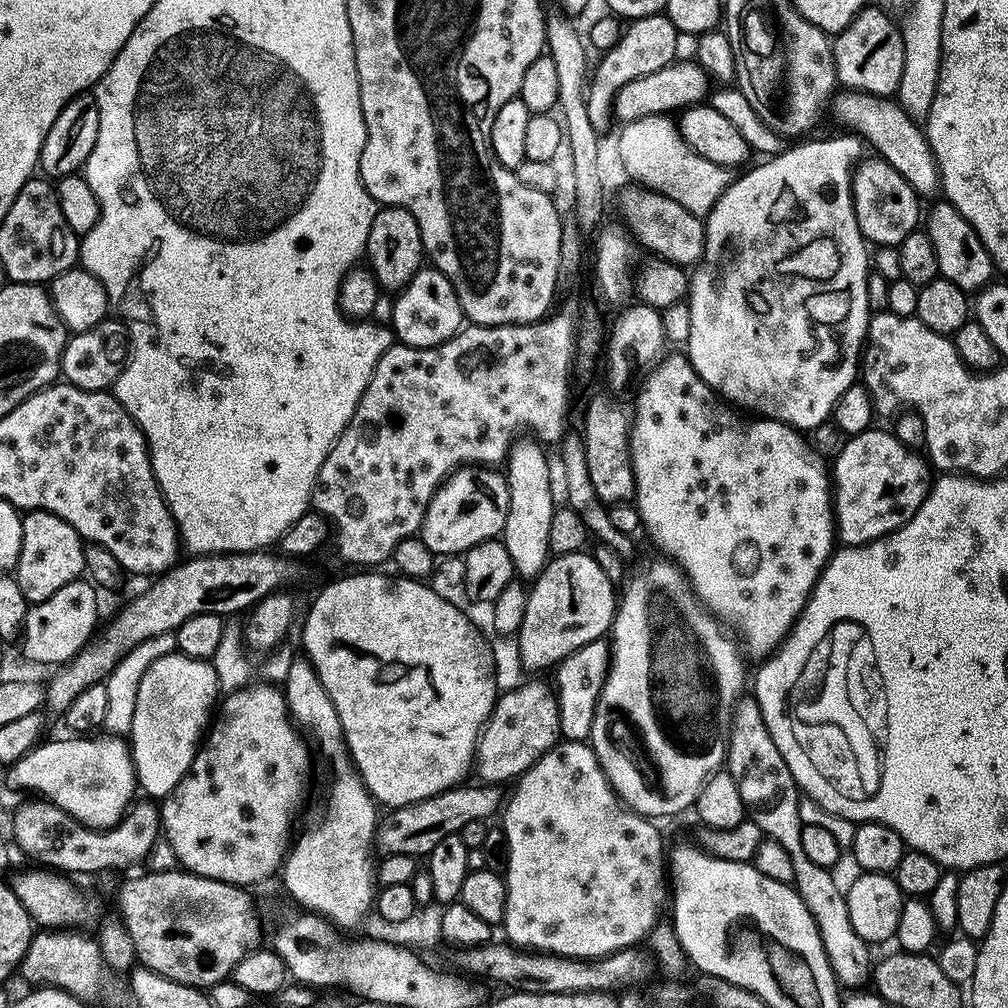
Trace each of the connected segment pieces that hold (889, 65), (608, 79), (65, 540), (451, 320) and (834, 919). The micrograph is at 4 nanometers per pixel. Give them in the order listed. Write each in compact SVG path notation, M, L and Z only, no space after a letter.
M866 6L846 30L835 33L831 41L832 65L836 68L839 87L854 92L868 92L871 96L895 97L904 65L904 33L901 25L891 20L889 13L879 6Z
M667 14L643 16L631 21L621 31L620 40L610 51L599 57L600 65L592 76L592 84L587 85L586 99L588 101L588 117L597 130L604 130L608 124L608 116L613 115L616 95L626 82L634 82L634 78L642 78L654 70L662 70L666 65L676 60L676 47L680 33L674 22L670 22Z
M30 512L23 517L22 550L14 575L29 605L41 604L57 590L62 590L72 580L81 579L85 571L85 541L62 518L49 512Z
M431 266L421 267L393 300L396 301L392 304L390 327L395 339L411 348L433 348L446 342L460 331L466 320L460 309L458 294L454 294L452 281Z
M754 698L741 699L734 708L727 742L726 770L737 780L750 818L758 824L767 839L778 842L790 855L795 876L793 887L815 919L832 973L843 987L863 987L871 977L869 945L850 925L847 897L836 884L832 876L834 874L827 868L815 866L802 847L801 830L804 823L802 804L800 808L798 800L800 791L778 746L774 745L774 740L766 730L761 708Z

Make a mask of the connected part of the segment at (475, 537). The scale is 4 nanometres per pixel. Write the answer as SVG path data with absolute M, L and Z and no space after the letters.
M461 466L433 494L418 538L437 557L469 552L475 544L497 539L503 533L508 513L508 482L488 466Z

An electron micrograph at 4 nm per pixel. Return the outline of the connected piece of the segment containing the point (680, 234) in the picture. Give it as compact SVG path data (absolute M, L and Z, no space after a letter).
M630 188L620 196L620 210L628 222L627 227L635 241L643 248L646 247L654 252L653 255L683 268L692 268L700 263L705 250L705 228L704 220L688 211L684 206L678 204L674 199L652 191L647 188Z

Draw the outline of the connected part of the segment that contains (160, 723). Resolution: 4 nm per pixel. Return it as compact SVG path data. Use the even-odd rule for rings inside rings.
M179 650L166 657L158 658L143 674L141 685L138 686L137 705L134 709L130 751L132 764L136 768L136 782L145 797L169 796L180 785L180 781L184 779L189 766L192 765L192 760L202 743L202 737L209 727L210 717L218 704L216 692L220 691L220 680L216 677L216 671L213 670L211 663L199 656L185 656Z

